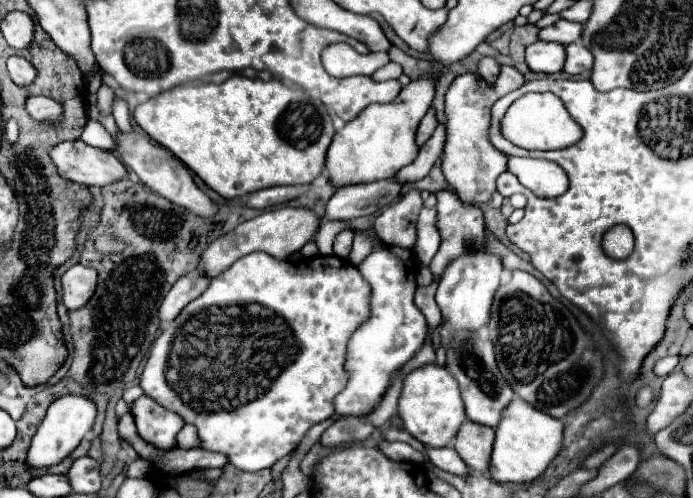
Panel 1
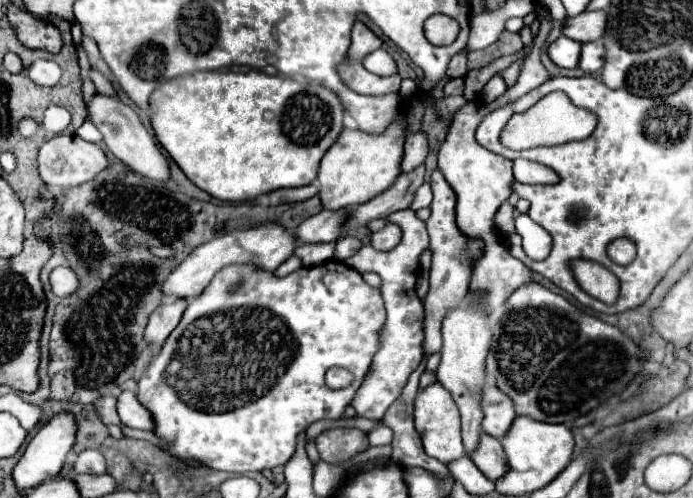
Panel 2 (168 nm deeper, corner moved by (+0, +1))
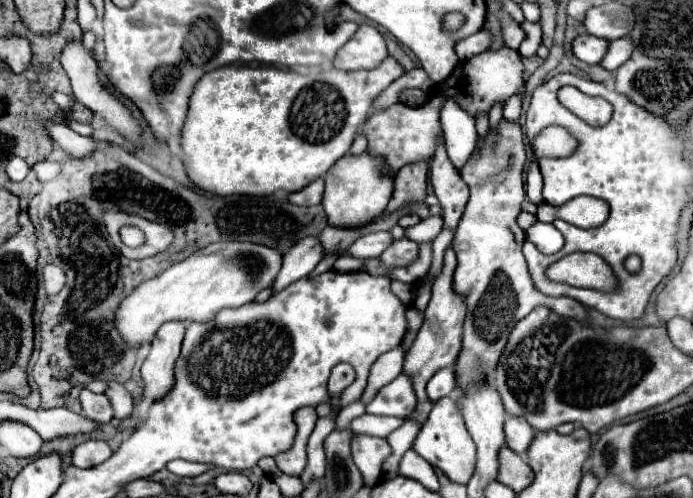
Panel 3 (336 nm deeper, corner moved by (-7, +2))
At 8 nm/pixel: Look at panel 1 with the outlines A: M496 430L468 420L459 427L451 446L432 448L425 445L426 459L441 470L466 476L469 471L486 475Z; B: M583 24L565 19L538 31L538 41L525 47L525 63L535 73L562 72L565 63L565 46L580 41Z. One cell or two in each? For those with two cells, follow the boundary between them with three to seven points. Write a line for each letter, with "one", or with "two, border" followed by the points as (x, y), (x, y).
A: two, border (451, 445), (460, 458), (470, 470)
B: two, border (538, 41), (556, 41), (564, 46)

